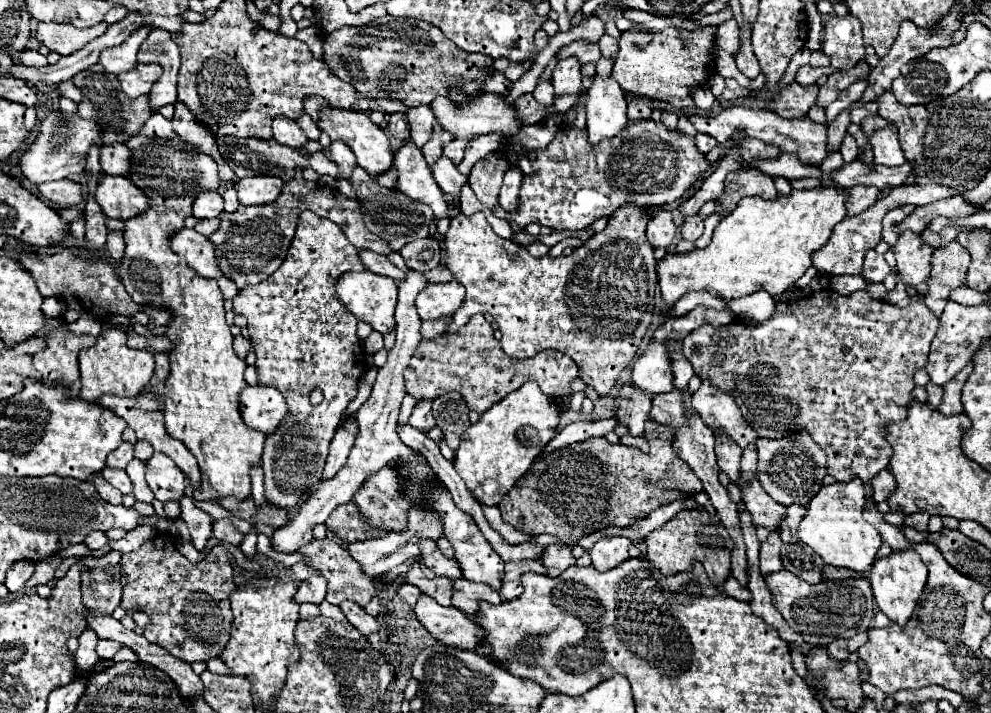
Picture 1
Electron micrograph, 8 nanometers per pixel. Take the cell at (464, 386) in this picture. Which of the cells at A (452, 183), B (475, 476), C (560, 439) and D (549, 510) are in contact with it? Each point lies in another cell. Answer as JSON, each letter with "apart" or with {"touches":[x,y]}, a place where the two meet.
{"A":"apart","B":{"touches":[517,389]},"C":"apart","D":"apart"}

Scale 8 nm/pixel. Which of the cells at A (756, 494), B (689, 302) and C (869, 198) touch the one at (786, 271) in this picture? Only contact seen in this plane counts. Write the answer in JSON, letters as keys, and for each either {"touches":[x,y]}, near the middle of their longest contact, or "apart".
{"A":"apart","B":{"touches":[699,291]},"C":{"touches":[845,202]}}

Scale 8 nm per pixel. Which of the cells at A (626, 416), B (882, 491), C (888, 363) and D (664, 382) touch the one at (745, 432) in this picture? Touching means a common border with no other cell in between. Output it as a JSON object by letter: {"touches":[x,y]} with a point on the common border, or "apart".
{"A":"apart","B":"apart","C":{"touches":[736,405]},"D":"apart"}

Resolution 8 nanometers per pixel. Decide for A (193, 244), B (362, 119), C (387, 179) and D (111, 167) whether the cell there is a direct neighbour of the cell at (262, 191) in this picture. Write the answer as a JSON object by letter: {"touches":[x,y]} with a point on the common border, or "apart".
{"A":"apart","B":"apart","C":"apart","D":"apart"}

